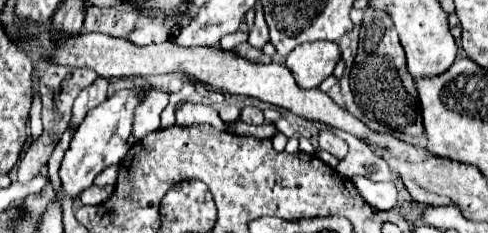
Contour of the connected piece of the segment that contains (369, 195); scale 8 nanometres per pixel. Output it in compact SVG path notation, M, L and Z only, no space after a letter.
M355 175L353 185L357 187L359 195L375 209L391 209L395 205L395 185L393 183L373 183L361 175Z

